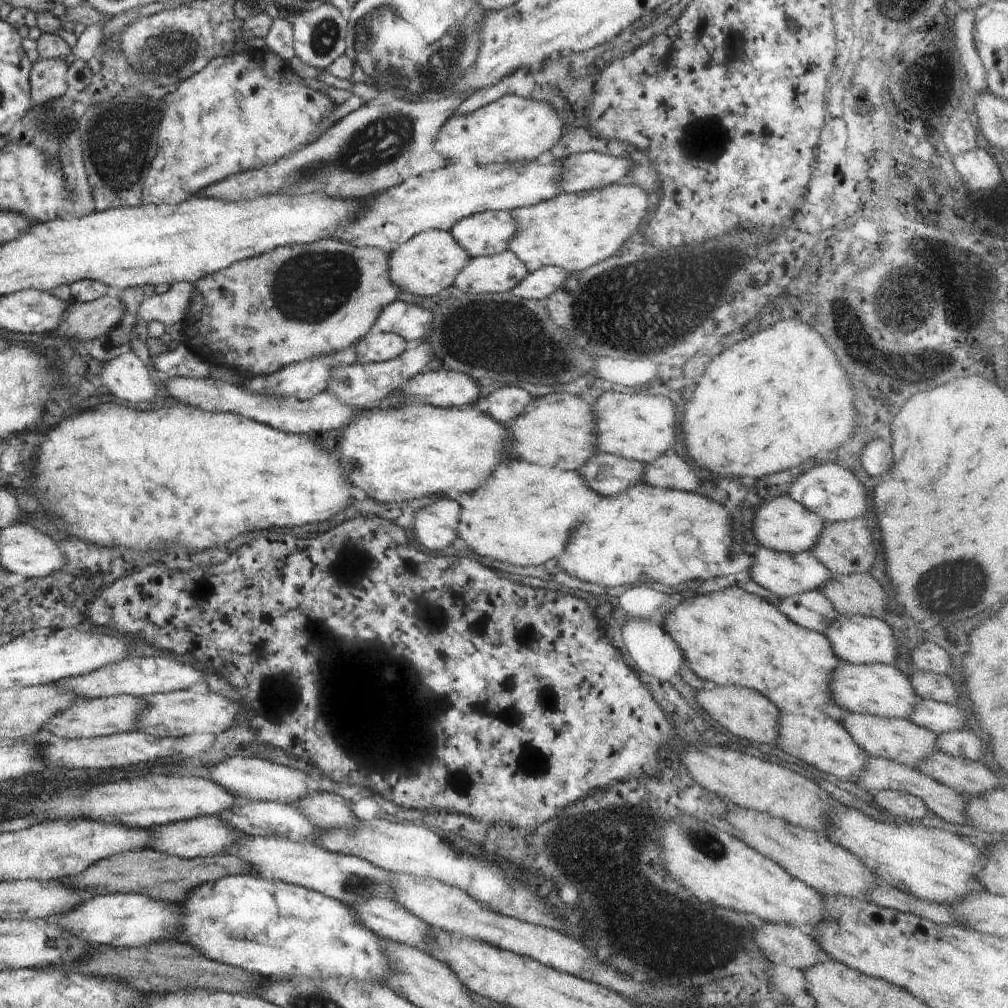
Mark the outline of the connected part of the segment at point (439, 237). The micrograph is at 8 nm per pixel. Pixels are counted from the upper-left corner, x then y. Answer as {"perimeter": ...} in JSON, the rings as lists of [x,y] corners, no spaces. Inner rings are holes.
{"perimeter":[[[451,230],[423,231],[390,253],[390,279],[400,291],[417,296],[434,296],[454,284],[454,278],[464,270],[470,259]]]}

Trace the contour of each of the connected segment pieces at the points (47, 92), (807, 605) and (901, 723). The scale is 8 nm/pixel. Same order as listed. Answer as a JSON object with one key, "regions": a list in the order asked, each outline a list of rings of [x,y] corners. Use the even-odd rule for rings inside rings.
{"regions":[[[[36,58],[30,77],[31,98],[36,106],[70,93],[65,80],[68,68],[62,58]]],[[[808,590],[798,596],[784,598],[778,611],[801,628],[825,633],[826,628],[840,616],[821,590]]],[[[849,712],[840,721],[849,731],[852,739],[869,755],[869,757],[892,760],[904,766],[915,767],[918,762],[938,752],[938,734],[914,724],[907,718],[883,718],[864,713]]]]}

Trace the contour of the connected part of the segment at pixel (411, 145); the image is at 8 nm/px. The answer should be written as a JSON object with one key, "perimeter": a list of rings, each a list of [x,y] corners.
{"perimeter":[[[380,91],[376,98],[334,122],[324,135],[295,154],[272,165],[226,176],[225,180],[206,186],[196,196],[241,202],[270,194],[293,199],[318,192],[330,198],[370,200],[408,178],[440,170],[449,164],[436,152],[436,138],[464,98],[466,94],[444,95],[432,100],[405,99],[392,91]]]}

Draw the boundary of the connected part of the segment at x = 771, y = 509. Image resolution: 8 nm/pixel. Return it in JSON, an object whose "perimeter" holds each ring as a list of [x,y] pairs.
{"perimeter":[[[780,495],[772,500],[762,502],[756,508],[754,516],[754,537],[761,547],[790,555],[812,550],[818,542],[820,532],[824,530],[825,521],[815,513],[809,512],[803,505],[792,500],[789,495]]]}

